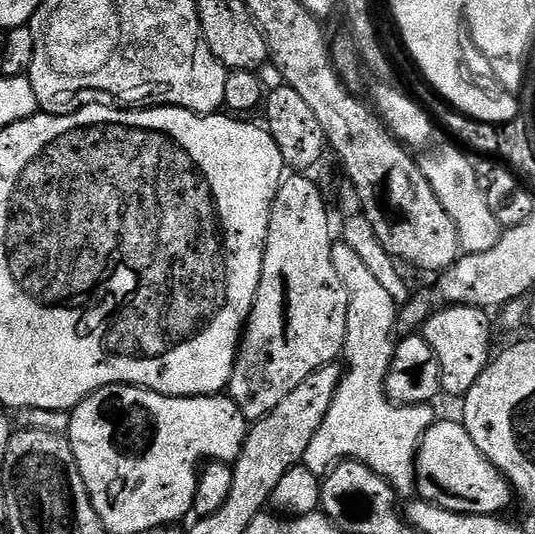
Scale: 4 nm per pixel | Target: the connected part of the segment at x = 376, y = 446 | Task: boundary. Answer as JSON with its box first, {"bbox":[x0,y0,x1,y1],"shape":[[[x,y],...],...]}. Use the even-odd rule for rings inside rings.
{"bbox":[303,241,438,496],"shape":[[[343,241],[333,242],[332,260],[348,294],[342,352],[343,358],[348,358],[348,367],[346,363],[338,393],[334,395],[334,405],[330,405],[330,413],[326,413],[322,429],[318,429],[314,441],[310,441],[303,466],[308,467],[310,473],[323,477],[341,461],[364,463],[381,475],[397,496],[415,496],[416,451],[426,429],[437,422],[438,415],[431,411],[431,406],[401,407],[388,398],[384,382],[392,354],[396,351],[397,340],[392,339],[392,330],[395,332],[398,327],[398,307],[350,245]]]}

